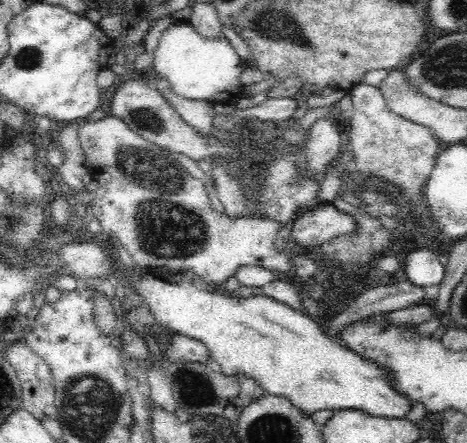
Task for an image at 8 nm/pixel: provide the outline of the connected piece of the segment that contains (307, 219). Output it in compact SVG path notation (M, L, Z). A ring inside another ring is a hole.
M318 204L297 214L290 240L300 250L323 244L335 236L347 234L355 228L351 216L335 209L332 204Z

